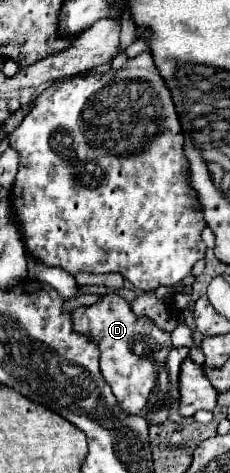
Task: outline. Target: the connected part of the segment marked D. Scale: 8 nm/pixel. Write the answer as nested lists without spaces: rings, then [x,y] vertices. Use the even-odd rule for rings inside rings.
[[[108,294],[92,306],[70,312],[72,326],[96,342],[100,350],[100,372],[110,384],[120,408],[126,414],[144,416],[150,424],[164,424],[170,414],[168,404],[180,400],[180,366],[190,356],[190,348],[174,348],[170,332],[158,328],[150,318],[136,316],[130,304],[118,294]]]

